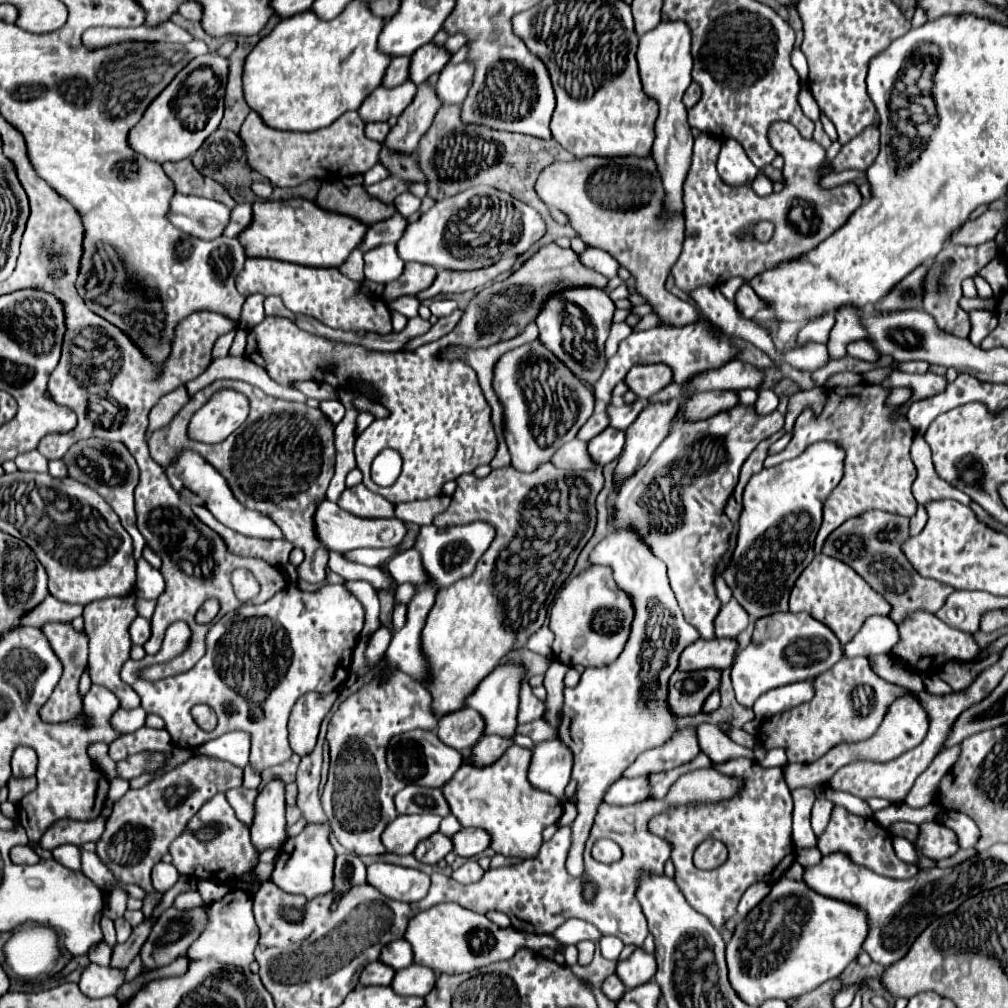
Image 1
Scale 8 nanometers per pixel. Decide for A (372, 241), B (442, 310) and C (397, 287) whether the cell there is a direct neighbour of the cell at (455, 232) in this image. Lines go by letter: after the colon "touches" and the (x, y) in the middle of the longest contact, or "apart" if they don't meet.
A: touches (402, 235)
B: apart
C: touches (424, 263)

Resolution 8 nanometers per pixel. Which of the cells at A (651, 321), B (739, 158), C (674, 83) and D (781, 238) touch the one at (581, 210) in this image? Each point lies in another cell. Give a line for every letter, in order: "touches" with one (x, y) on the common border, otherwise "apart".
A: touches (658, 316)
B: apart
C: touches (663, 188)
D: touches (682, 244)

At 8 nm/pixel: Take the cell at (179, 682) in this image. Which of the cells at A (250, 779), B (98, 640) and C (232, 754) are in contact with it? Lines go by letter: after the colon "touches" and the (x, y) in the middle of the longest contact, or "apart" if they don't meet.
A: touches (255, 768)
B: touches (128, 683)
C: touches (228, 732)

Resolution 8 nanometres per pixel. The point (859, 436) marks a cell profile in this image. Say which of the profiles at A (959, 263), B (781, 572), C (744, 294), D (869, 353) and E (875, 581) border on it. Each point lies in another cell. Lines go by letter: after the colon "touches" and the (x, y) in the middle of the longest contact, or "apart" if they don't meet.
A: apart
B: touches (832, 490)
C: apart
D: apart
E: touches (859, 515)

